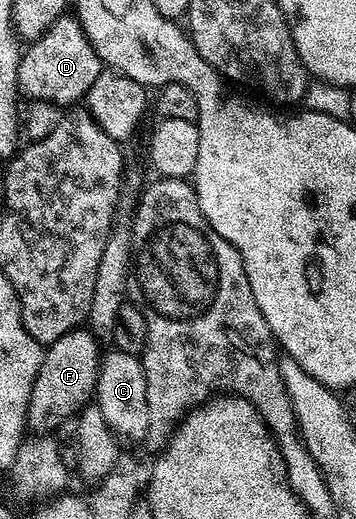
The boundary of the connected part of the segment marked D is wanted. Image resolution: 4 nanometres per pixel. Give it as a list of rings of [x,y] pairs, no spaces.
[[[61,16],[56,19],[55,24],[48,29],[43,38],[34,42],[28,51],[23,51],[20,59],[20,66],[16,69],[16,84],[21,95],[25,94],[25,99],[35,99],[37,102],[52,102],[61,108],[72,108],[76,101],[87,99],[88,89],[98,80],[102,72],[100,57],[96,55],[96,50],[88,43],[88,37],[84,34],[84,29],[79,21],[72,16]]]

